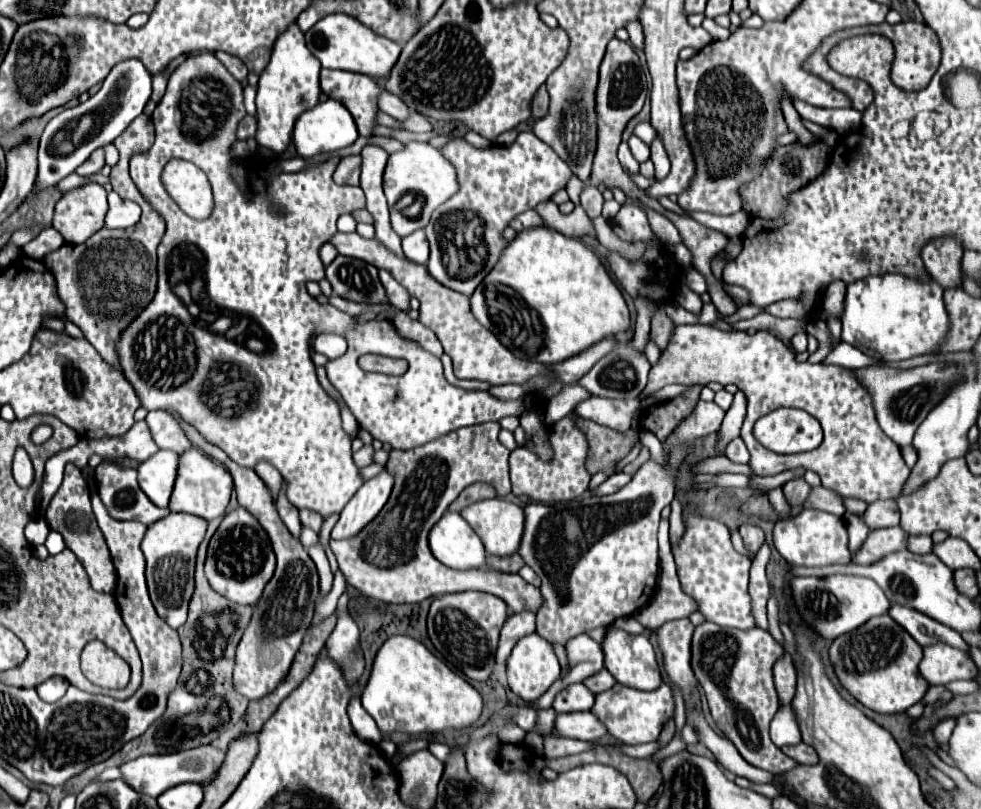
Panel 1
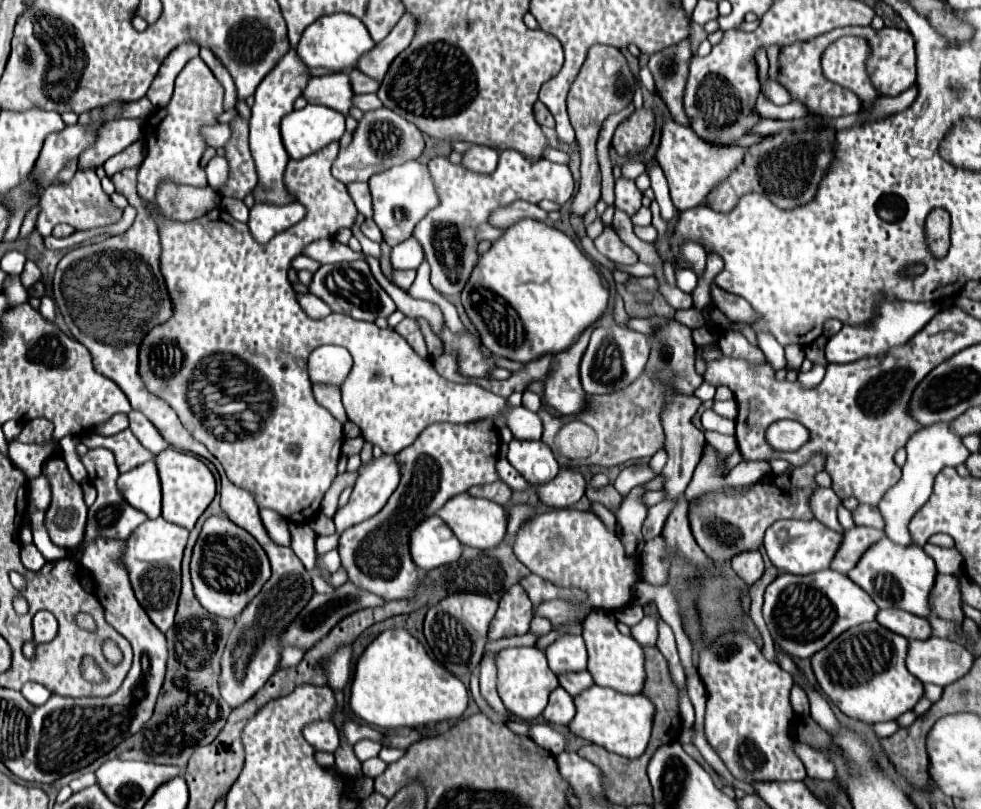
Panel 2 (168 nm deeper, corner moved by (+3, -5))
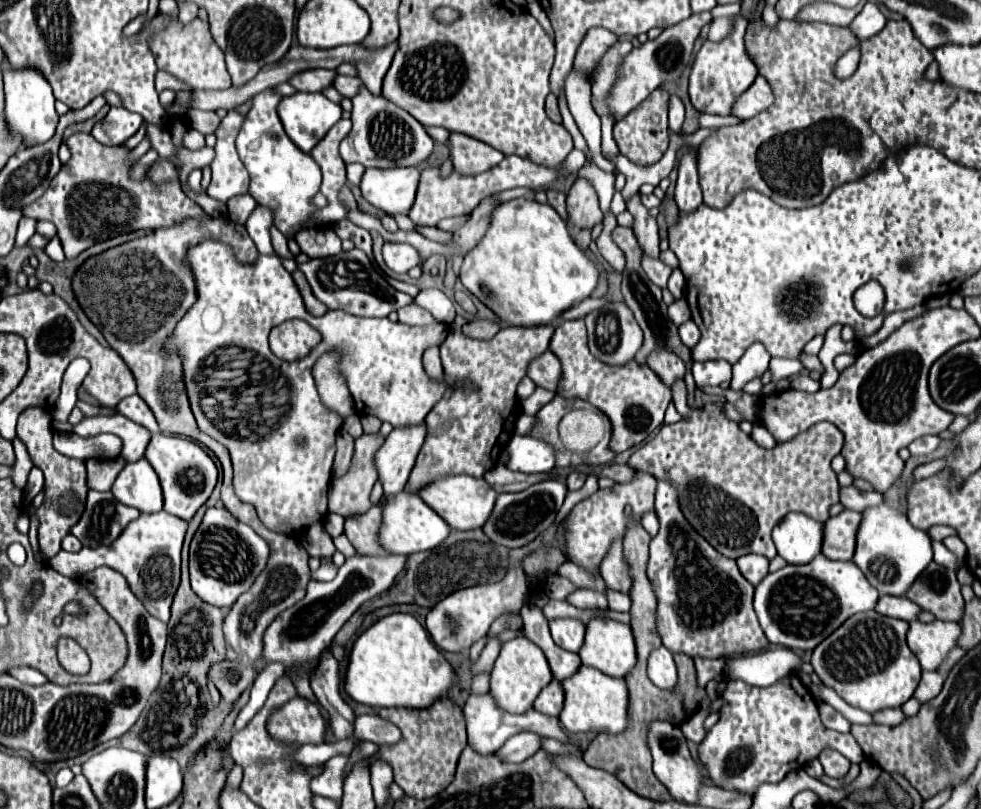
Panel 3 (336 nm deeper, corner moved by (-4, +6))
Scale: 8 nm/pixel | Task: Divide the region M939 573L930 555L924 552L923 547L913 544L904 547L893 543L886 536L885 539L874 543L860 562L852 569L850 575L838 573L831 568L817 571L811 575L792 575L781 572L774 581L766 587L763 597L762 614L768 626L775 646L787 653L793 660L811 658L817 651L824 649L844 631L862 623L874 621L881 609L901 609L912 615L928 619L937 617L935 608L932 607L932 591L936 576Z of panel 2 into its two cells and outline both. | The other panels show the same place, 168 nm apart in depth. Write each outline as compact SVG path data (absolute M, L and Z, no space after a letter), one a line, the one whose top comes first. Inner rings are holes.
M886 536L885 539L874 543L855 569L850 572L851 581L855 581L857 585L864 589L874 603L881 609L901 609L912 615L928 619L929 617L937 617L935 608L932 607L932 591L936 576L939 573L936 569L930 555L924 552L923 547L913 544L904 547L893 543Z
M831 568L811 575L781 572L766 587L762 614L775 646L793 660L811 658L844 631L874 621L879 608L850 575Z

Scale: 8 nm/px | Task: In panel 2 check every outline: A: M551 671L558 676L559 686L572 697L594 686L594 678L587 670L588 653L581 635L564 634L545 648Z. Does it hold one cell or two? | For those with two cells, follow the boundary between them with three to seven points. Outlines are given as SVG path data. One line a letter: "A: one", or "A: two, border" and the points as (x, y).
A: two, border (586, 670), (571, 671), (558, 676)

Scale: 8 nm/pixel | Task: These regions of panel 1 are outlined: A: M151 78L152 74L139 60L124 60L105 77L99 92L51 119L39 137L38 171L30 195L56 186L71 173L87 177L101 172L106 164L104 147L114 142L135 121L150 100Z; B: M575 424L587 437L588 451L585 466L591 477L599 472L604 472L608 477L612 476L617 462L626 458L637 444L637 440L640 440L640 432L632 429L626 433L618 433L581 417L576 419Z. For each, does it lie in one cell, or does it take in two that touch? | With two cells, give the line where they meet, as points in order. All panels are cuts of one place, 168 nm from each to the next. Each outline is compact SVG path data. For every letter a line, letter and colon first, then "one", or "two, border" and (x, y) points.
A: two, border (103, 147), (96, 149), (75, 172)
B: one

